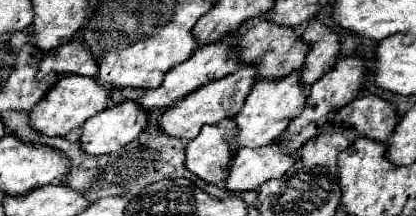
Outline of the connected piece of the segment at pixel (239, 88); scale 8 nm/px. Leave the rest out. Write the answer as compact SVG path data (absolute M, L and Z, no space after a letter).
M241 64L237 72L227 74L219 80L211 80L203 88L197 88L195 92L185 96L183 100L169 106L165 110L165 114L159 118L161 120L159 128L163 128L163 132L167 132L169 136L179 136L183 140L195 138L199 134L201 126L219 124L223 118L233 118L241 110L245 98L249 96L251 88L255 84L255 80L257 80L257 68L253 64Z

